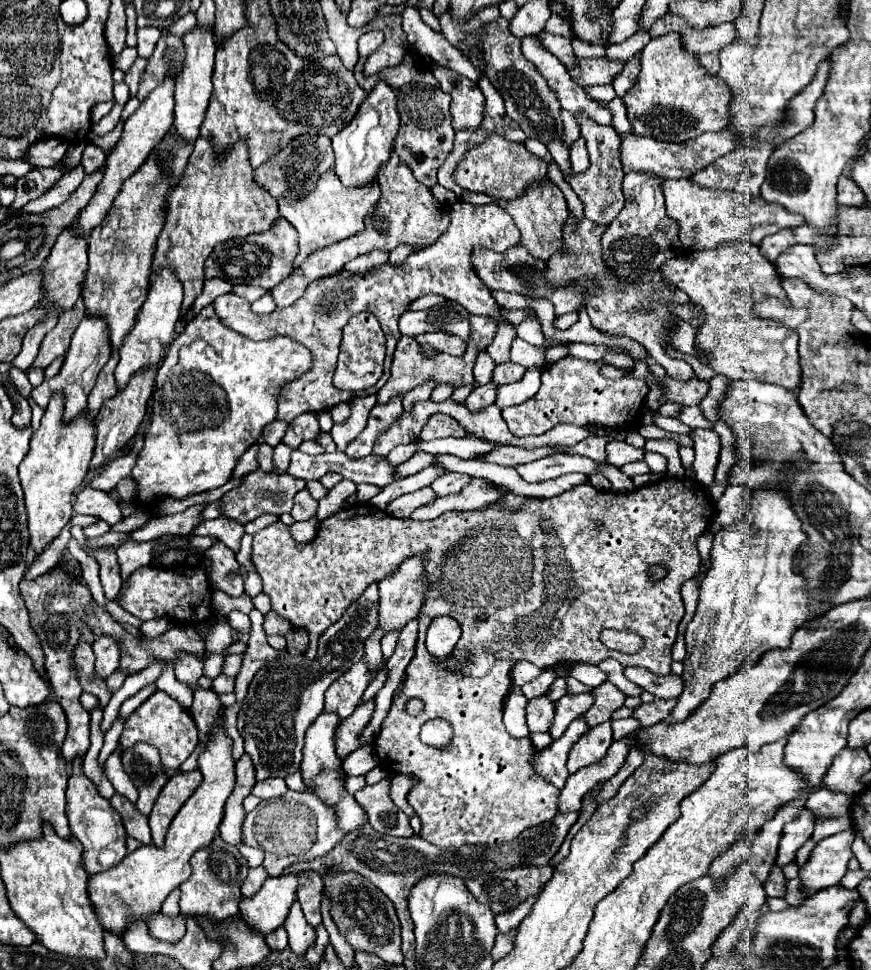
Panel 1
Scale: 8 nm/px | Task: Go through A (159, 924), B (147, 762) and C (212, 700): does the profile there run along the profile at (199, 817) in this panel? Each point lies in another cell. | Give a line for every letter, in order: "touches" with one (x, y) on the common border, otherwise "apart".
A: touches (151, 916)
B: apart
C: touches (214, 726)

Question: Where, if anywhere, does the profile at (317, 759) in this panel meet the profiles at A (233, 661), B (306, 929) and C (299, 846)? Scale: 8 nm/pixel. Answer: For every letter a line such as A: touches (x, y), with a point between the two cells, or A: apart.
A: apart
B: apart
C: touches (329, 806)

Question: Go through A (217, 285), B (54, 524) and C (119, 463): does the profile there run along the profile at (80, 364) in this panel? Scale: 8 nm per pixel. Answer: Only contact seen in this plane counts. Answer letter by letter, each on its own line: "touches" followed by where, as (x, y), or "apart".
A: apart
B: touches (64, 406)
C: apart

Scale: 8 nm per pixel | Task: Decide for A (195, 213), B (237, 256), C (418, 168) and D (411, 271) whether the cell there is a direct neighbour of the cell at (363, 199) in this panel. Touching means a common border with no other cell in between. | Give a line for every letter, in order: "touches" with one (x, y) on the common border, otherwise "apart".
A: touches (278, 209)
B: touches (297, 237)
C: apart
D: apart

